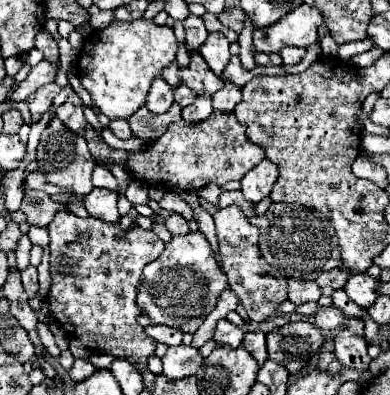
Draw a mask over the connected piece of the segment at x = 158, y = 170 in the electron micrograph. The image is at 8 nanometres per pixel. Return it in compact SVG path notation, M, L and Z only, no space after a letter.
M71 94L65 104L57 108L57 118L75 134L83 136L89 144L91 156L99 164L119 164L127 174L131 174L137 182L153 188L161 188L165 192L195 192L207 184L227 184L229 180L241 180L257 162L265 158L263 148L255 146L247 136L243 126L233 114L211 114L211 118L197 122L195 126L187 126L187 122L179 120L167 126L167 130L153 142L149 142L141 152L125 152L115 150L103 142L97 130L85 130L83 102L77 94Z

